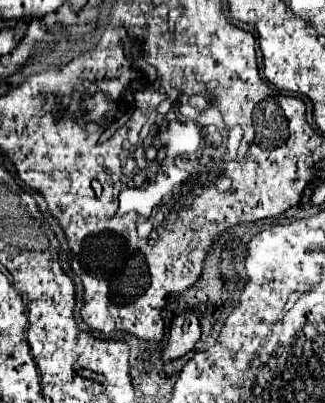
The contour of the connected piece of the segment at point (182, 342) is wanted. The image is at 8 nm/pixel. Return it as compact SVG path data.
M188 310L182 316L172 320L168 344L162 350L162 362L182 358L186 352L190 352L196 346L198 340L200 340L200 324L196 314Z

